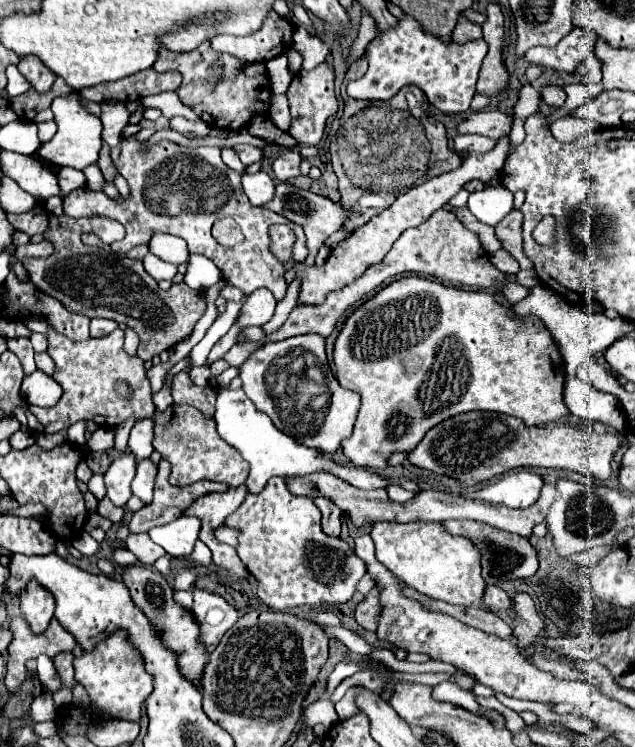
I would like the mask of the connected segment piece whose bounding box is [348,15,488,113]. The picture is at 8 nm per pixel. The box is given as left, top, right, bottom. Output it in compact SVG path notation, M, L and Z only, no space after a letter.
M402 15L398 23L376 37L366 47L368 73L348 85L348 95L354 99L392 99L404 85L420 87L428 101L442 113L462 113L470 109L470 101L476 95L476 81L482 61L488 53L484 39L466 43L442 41L434 33L426 33L412 15Z

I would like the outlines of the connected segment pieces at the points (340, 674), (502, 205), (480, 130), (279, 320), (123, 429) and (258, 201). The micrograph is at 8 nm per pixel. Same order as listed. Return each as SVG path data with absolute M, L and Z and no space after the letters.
M342 661L342 663L338 663L336 665L336 669L330 673L330 677L328 677L328 689L326 689L326 693L324 695L332 695L332 691L346 679L346 677L350 677L350 675L354 675L354 673L358 673L360 671L360 663L356 665L356 663L352 663L352 661Z
M490 187L490 189L470 193L468 209L478 219L482 219L482 223L494 227L500 219L504 219L514 209L512 193L504 187Z
M486 109L486 111L474 111L464 123L458 125L458 131L496 139L496 131L512 131L512 123L514 117L504 115L500 111Z
M294 279L294 281L290 283L288 293L284 295L284 299L276 305L276 313L274 313L274 317L264 325L264 331L266 331L266 333L276 331L276 329L278 329L278 327L288 319L290 311L294 309L294 303L296 303L296 299L298 299L298 287L300 287L300 281Z
M126 419L124 423L118 425L118 429L116 429L116 445L114 445L116 451L126 451L128 449L128 435L130 435L134 423L136 423L136 419Z
M258 171L254 175L244 173L242 175L242 187L244 187L244 193L248 195L250 203L256 207L268 203L274 197L274 181L264 171Z

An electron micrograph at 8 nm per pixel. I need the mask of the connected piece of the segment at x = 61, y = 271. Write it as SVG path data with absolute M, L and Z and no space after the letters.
M48 215L48 229L44 239L54 245L50 257L24 257L22 263L28 269L30 281L38 291L58 299L68 311L86 317L106 317L118 323L126 323L138 335L142 335L138 357L150 361L156 353L168 351L182 339L186 339L196 321L206 311L204 293L178 283L170 291L162 291L152 277L146 277L140 259L128 259L112 251L98 247L84 247L80 235L86 233L92 219L74 219L68 215Z

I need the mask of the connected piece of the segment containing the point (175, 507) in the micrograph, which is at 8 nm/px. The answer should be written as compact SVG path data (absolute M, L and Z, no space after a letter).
M160 459L158 465L158 477L156 477L156 487L154 487L154 499L150 505L144 509L136 511L128 523L130 533L146 533L152 527L172 523L174 519L180 519L188 505L196 501L198 497L212 493L212 491L226 491L228 485L224 483L214 483L214 481L196 481L188 487L176 487L169 481L171 466L168 461Z

